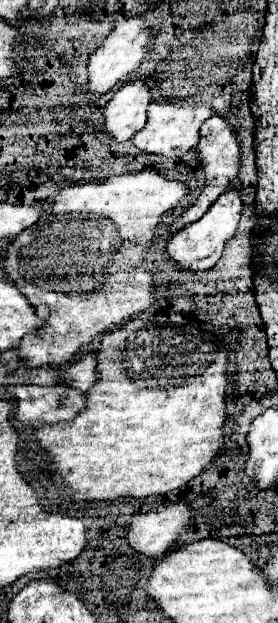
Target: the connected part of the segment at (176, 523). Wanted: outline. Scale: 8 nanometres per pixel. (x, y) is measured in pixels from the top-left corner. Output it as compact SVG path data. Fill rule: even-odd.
M171 503L133 515L125 535L127 543L145 557L161 559L169 545L191 525L191 513L187 503Z

